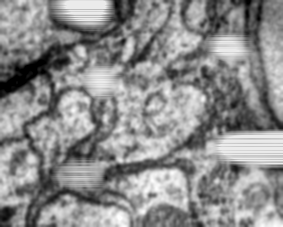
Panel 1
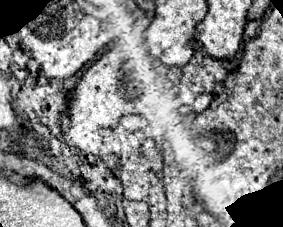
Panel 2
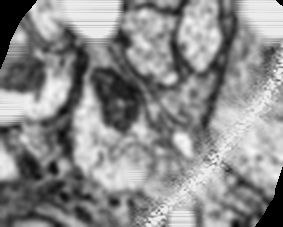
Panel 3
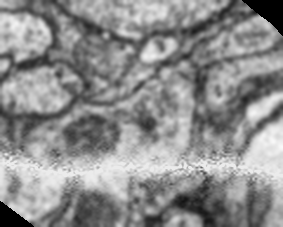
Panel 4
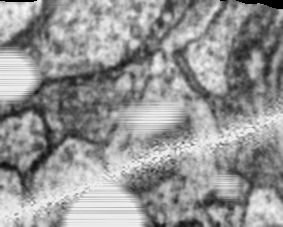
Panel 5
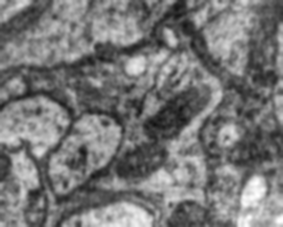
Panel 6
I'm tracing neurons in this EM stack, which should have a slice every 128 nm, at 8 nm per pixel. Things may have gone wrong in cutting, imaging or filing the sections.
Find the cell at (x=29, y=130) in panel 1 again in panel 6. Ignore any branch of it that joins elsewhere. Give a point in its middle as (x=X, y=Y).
(x=93, y=142)

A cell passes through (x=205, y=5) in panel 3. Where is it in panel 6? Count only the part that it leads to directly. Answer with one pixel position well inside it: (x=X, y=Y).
(x=35, y=120)

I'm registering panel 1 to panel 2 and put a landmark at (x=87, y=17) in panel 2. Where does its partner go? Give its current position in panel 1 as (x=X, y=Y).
(x=133, y=203)

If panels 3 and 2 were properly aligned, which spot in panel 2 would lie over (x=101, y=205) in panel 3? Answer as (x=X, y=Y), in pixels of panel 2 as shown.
(x=78, y=171)

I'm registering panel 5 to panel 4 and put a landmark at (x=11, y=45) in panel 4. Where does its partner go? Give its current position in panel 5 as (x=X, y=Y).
(x=12, y=156)

